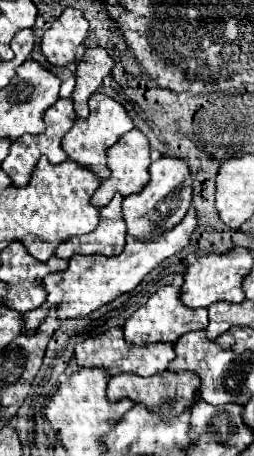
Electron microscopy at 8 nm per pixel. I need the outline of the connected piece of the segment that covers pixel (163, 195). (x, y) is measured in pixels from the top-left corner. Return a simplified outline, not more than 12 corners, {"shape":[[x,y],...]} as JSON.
{"shape":[[159,157],[123,199],[127,233],[151,241],[191,207],[183,159]]}

